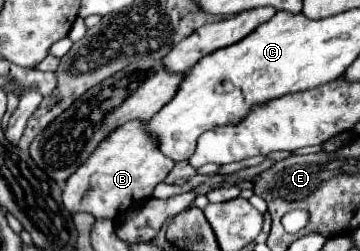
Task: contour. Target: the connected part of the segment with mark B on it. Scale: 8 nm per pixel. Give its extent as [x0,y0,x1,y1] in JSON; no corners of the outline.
[63,120,175,218]

